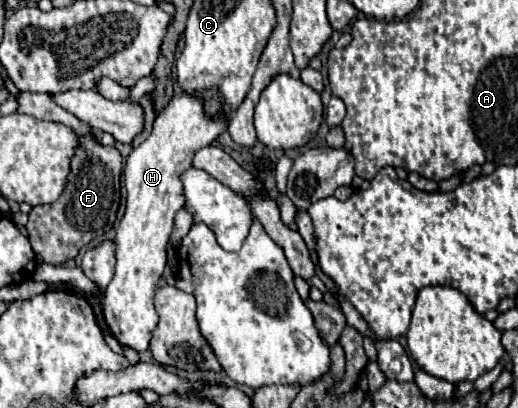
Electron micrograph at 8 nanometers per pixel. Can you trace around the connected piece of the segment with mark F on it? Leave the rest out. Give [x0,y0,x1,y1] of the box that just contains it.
[16,92,122,264]

